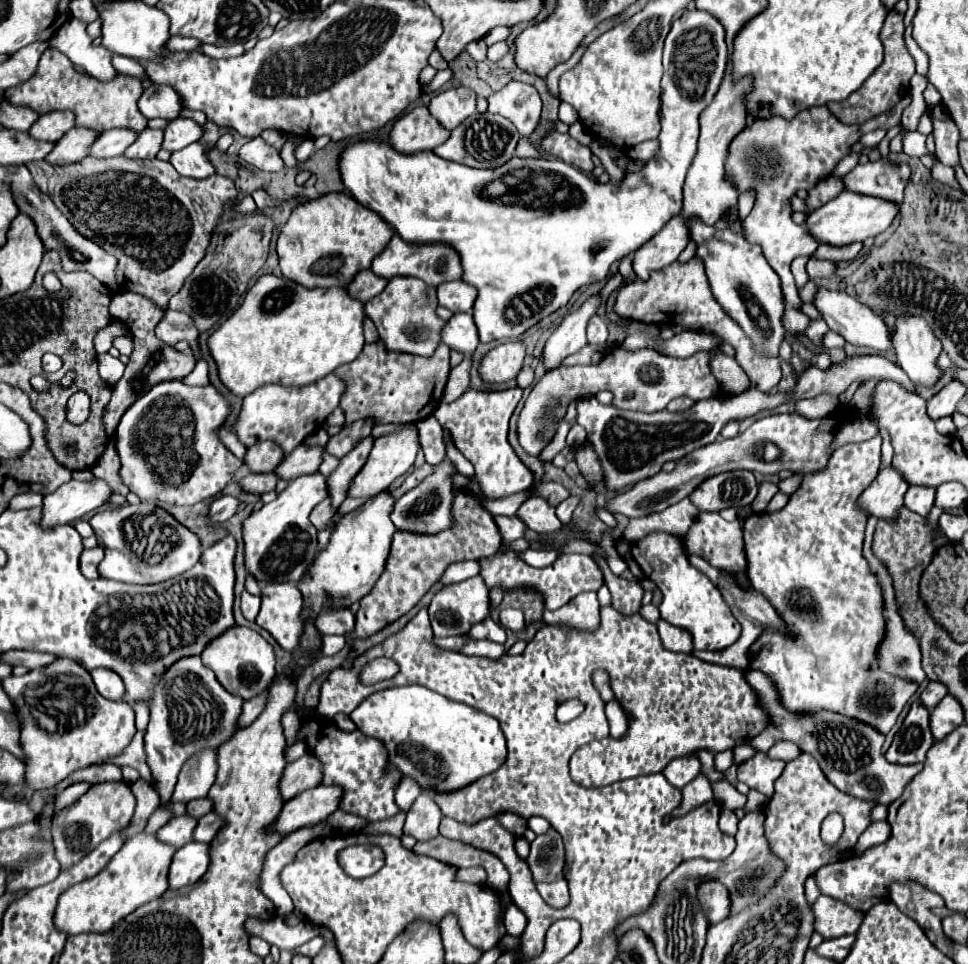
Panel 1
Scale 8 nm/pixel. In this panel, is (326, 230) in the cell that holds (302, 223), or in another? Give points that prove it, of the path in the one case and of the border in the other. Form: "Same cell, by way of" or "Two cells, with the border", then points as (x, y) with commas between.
Same cell, by way of (314, 228)

